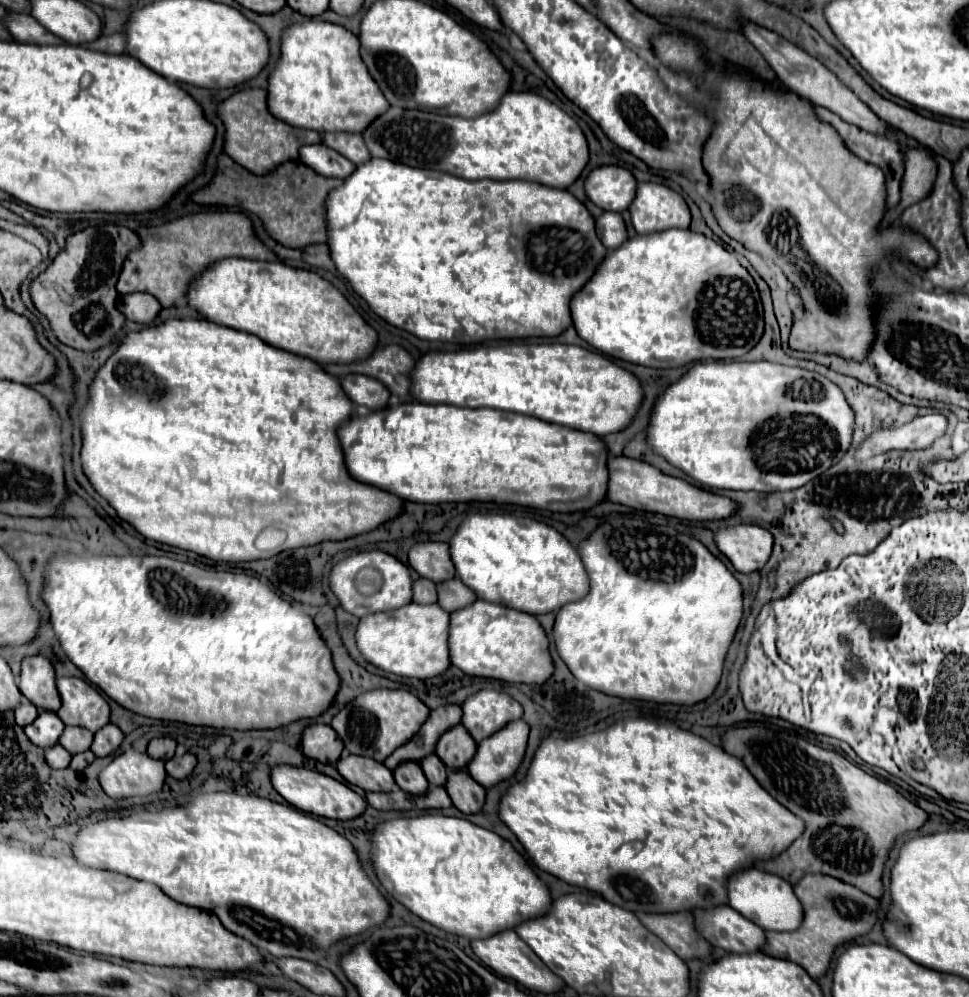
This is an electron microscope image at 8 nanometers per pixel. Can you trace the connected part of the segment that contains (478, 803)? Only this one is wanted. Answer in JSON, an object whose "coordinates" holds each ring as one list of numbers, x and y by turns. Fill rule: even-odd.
{"coordinates":[[451,772,445,790,453,800,453,806,463,814,477,814,485,804,485,788,467,772]]}

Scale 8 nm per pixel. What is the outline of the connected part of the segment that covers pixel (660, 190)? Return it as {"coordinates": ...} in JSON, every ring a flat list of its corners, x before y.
{"coordinates":[[645,182,637,186,637,196,629,208,637,234,669,228,689,228,691,212,681,194,663,184]]}

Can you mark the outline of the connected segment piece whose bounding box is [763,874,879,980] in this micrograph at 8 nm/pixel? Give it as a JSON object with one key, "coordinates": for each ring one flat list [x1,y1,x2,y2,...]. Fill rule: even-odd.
{"coordinates":[[809,874,801,878,801,882,795,886,795,894,801,900,805,910,805,920,801,928,795,932,783,932,783,934,765,932,767,944,763,950,769,956,803,966,813,980,819,980,827,972,827,948,829,948,829,964,831,964,831,956,839,944,871,932,871,928,879,918,879,900,871,898,869,894,857,890,851,884,845,884,825,874]]}

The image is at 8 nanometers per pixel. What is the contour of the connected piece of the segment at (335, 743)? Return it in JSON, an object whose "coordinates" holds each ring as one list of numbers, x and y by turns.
{"coordinates":[[315,724,303,732,301,740,303,754,323,764,335,764,343,754,343,742,337,738,337,732,331,726]]}

